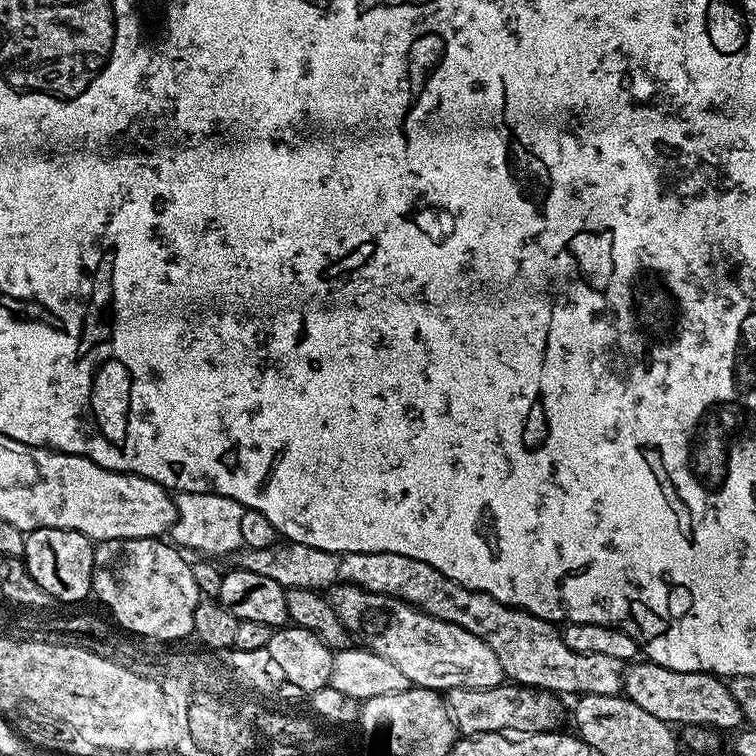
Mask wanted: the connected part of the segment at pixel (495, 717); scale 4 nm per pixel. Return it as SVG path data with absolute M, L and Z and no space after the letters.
M505 682L497 688L450 688L443 693L444 706L450 722L460 736L477 736L487 732L507 732L523 734L526 732L554 732L561 727L564 704L559 695L547 692L545 688L525 688L523 684Z

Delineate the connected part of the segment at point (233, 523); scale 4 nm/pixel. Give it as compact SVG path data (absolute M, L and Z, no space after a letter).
M185 490L175 497L175 502L176 521L170 529L170 538L181 549L194 550L200 552L196 554L210 558L220 558L216 556L233 555L243 547L242 514L246 509L232 496Z

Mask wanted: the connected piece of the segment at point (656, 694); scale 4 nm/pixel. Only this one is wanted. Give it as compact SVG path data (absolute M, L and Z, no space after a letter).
M649 660L631 663L623 673L623 695L660 721L680 722L687 727L716 726L720 730L736 730L743 725L741 708L733 697L731 687L712 673L670 670Z

